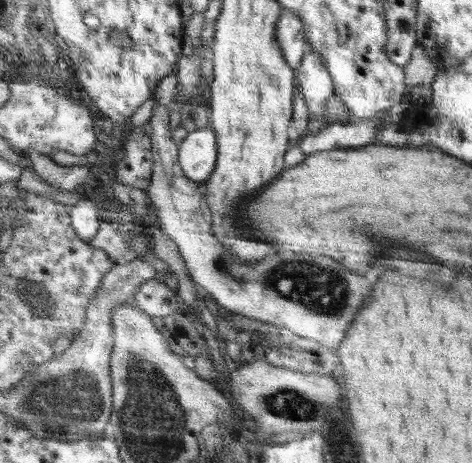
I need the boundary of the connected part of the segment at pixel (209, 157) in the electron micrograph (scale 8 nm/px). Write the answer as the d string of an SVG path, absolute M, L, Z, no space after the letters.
M210 126L198 128L182 140L178 146L178 164L184 170L186 178L194 184L208 180L216 166L216 134Z

